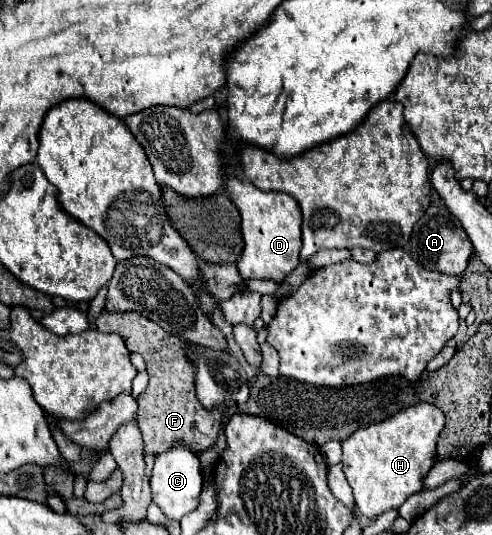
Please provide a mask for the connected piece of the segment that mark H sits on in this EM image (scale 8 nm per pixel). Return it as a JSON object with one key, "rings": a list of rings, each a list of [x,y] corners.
{"rings":[[[420,403],[344,439],[340,465],[362,515],[374,519],[388,509],[398,509],[412,493],[422,491],[422,481],[432,469],[432,457],[442,427],[442,411],[430,403]]]}

